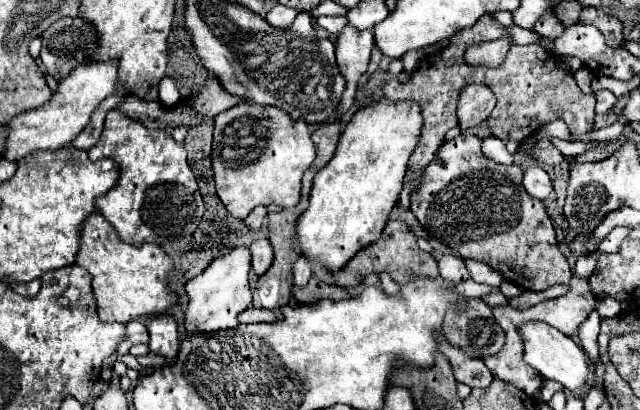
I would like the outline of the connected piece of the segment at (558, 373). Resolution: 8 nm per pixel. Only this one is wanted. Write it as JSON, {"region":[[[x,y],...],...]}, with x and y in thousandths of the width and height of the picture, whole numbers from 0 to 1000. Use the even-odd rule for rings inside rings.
{"region":[[[822,788],[813,798],[816,827],[819,827],[819,880],[834,895],[850,924],[866,924],[878,934],[888,954],[906,959],[906,949],[916,939],[922,885],[913,861],[888,817],[875,812],[872,802],[853,793],[853,788]]]}

